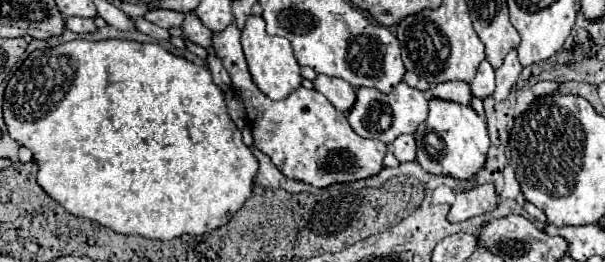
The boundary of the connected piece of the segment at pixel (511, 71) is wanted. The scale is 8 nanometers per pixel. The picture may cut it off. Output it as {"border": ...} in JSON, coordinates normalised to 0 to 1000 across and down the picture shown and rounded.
{"border":[[[855,191],[841,198],[828,260],[821,267],[821,336],[815,351],[818,382],[835,382],[841,366],[841,344],[851,328],[855,298],[861,282],[861,244],[855,229]]]}

